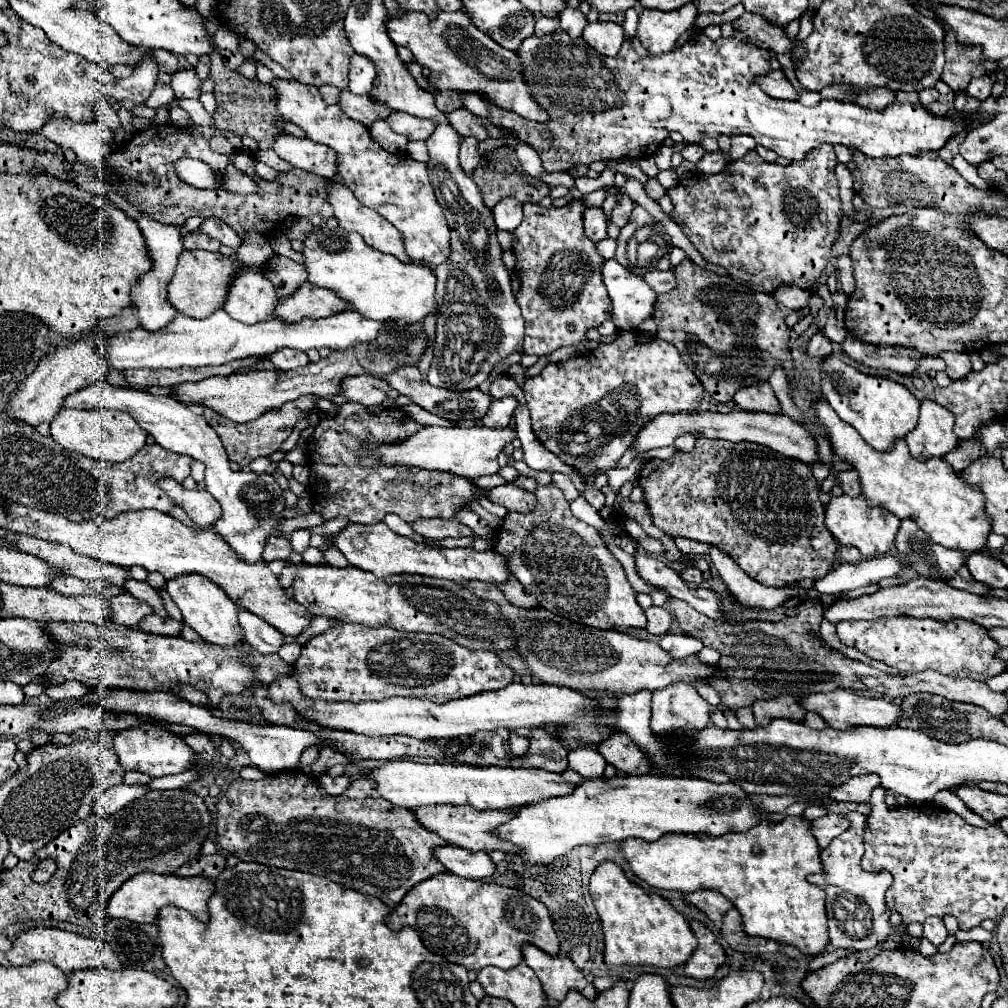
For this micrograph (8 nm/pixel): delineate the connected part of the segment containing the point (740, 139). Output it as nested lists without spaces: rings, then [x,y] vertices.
[[[732,135],[730,137],[730,151],[728,151],[728,155],[732,157],[732,159],[740,159],[746,151],[750,151],[750,149],[754,149],[756,147],[756,141],[754,141],[754,137],[750,137],[750,135]]]

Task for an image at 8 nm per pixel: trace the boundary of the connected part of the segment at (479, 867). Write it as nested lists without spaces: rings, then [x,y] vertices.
[[[444,845],[434,849],[434,857],[444,865],[446,871],[466,879],[484,879],[484,877],[490,877],[496,869],[496,865],[492,863],[486,851],[472,853],[468,849]]]

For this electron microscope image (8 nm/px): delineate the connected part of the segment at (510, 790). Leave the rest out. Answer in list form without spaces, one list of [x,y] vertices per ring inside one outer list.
[[[406,759],[386,761],[384,765],[370,769],[366,777],[376,783],[380,797],[406,809],[420,807],[420,805],[434,805],[434,803],[468,805],[478,811],[514,809],[526,805],[528,801],[570,793],[574,787],[574,785],[560,783],[556,773],[544,769],[472,767],[472,765],[452,765],[452,763],[420,763],[420,761],[406,761]]]

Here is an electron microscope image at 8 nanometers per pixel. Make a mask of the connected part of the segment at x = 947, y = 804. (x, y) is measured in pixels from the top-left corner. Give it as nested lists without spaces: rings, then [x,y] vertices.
[[[949,790],[938,792],[934,798],[934,803],[942,809],[957,813],[970,825],[982,828],[989,825],[986,820],[972,812],[958,796],[951,794]]]

